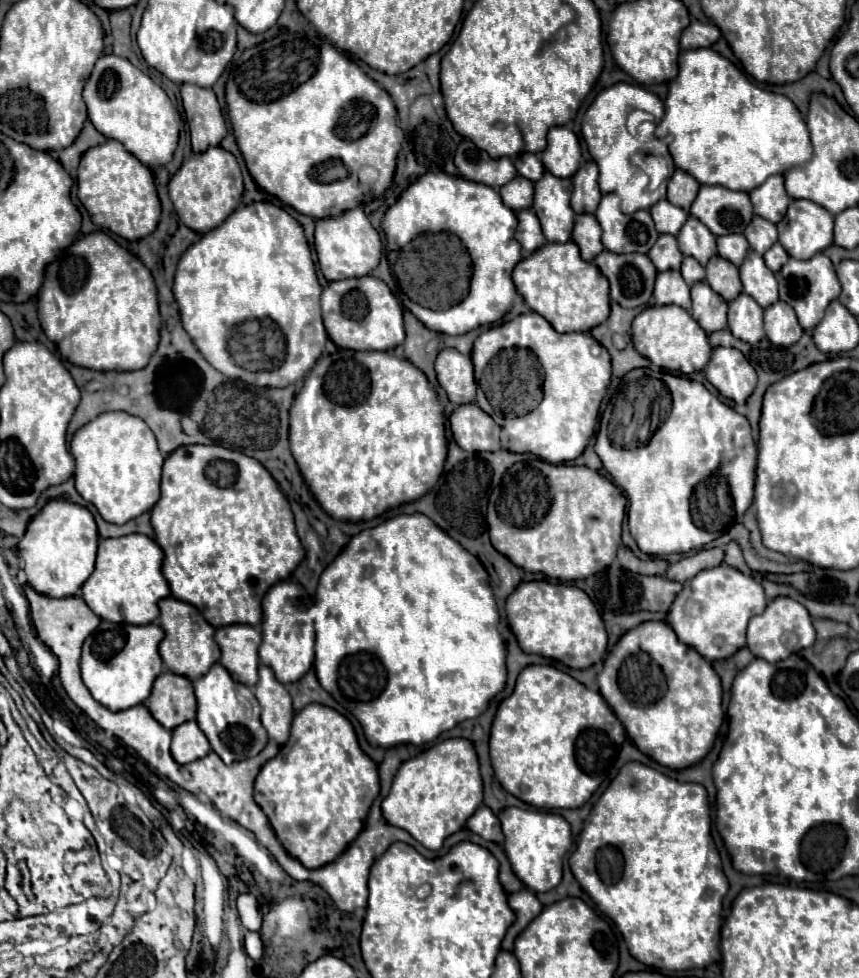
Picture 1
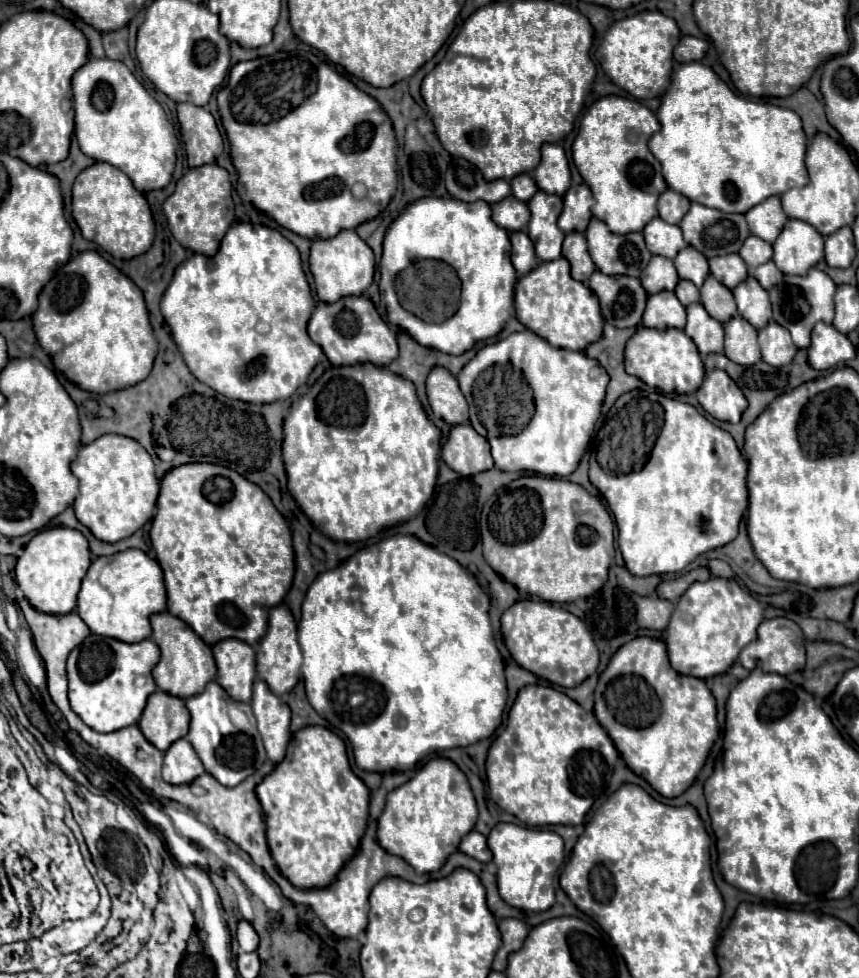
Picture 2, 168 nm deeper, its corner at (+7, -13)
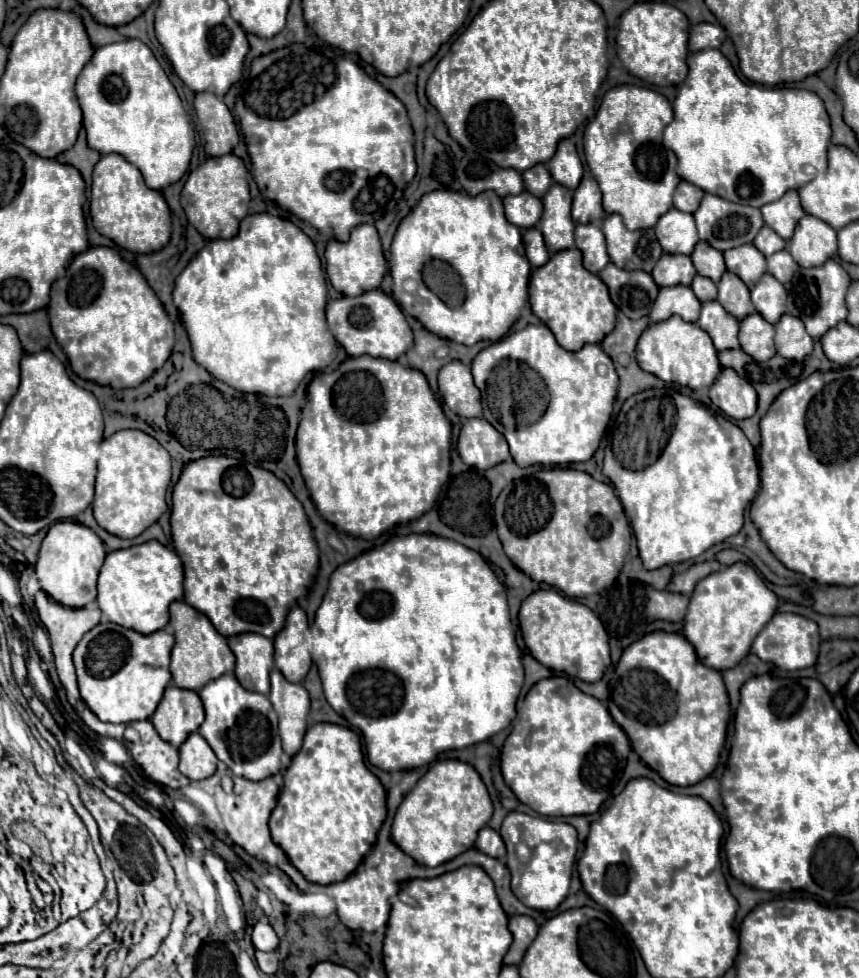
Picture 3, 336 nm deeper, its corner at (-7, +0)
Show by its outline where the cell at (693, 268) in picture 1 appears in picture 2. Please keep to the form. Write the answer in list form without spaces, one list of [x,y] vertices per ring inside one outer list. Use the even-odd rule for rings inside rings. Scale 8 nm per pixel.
[[[680,279],[678,287],[676,287],[676,297],[680,299],[682,305],[690,305],[690,303],[698,303],[700,301],[700,293],[698,287],[694,287],[694,283]]]

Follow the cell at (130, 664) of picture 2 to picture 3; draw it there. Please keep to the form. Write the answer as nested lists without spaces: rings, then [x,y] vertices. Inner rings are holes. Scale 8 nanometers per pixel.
[[[100,622],[84,634],[74,650],[82,700],[102,722],[128,724],[134,720],[148,720],[172,680],[168,670],[172,646],[174,636],[166,630],[140,634],[112,622]]]

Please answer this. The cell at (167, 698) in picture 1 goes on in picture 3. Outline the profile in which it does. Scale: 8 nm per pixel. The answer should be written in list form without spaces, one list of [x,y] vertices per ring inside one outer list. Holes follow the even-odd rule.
[[[168,686],[160,706],[152,716],[152,724],[162,740],[180,748],[188,734],[196,732],[204,722],[204,706],[196,692]]]

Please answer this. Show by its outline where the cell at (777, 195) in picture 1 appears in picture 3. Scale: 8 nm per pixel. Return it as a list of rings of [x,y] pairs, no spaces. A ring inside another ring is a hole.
[[[796,190],[786,192],[780,200],[770,202],[770,204],[762,206],[760,210],[762,210],[764,222],[776,234],[780,234],[780,238],[784,238],[784,240],[790,240],[792,238],[794,228],[796,228],[796,222],[800,222],[800,218],[804,218],[804,214],[806,214],[802,210],[802,206],[800,206],[798,192]]]

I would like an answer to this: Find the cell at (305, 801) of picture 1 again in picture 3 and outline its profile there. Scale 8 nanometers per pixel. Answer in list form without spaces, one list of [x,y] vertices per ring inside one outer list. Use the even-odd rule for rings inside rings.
[[[312,724],[304,736],[304,746],[302,750],[292,758],[292,766],[286,770],[284,774],[284,788],[278,796],[278,804],[276,808],[272,810],[272,816],[270,816],[270,834],[272,834],[272,840],[286,852],[288,860],[292,862],[292,866],[296,866],[296,870],[308,880],[308,882],[316,882],[316,884],[332,884],[332,882],[342,882],[344,878],[348,878],[356,866],[362,862],[362,858],[370,852],[370,848],[374,846],[376,842],[376,834],[382,826],[386,818],[386,790],[384,786],[380,784],[380,780],[366,768],[364,764],[364,756],[362,756],[362,746],[360,746],[360,738],[356,732],[352,732],[350,728],[346,726],[338,726],[338,724]]]

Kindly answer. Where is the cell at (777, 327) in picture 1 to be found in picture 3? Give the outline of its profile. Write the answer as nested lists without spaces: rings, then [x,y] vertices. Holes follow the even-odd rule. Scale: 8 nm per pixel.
[[[784,314],[776,324],[776,350],[788,360],[804,360],[812,352],[812,338],[808,336],[804,322],[792,314]]]

